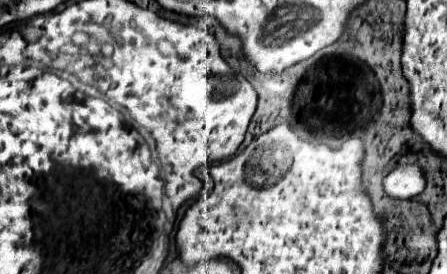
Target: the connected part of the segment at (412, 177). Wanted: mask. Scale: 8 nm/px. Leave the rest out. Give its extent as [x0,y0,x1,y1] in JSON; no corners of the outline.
[382,164,426,198]

